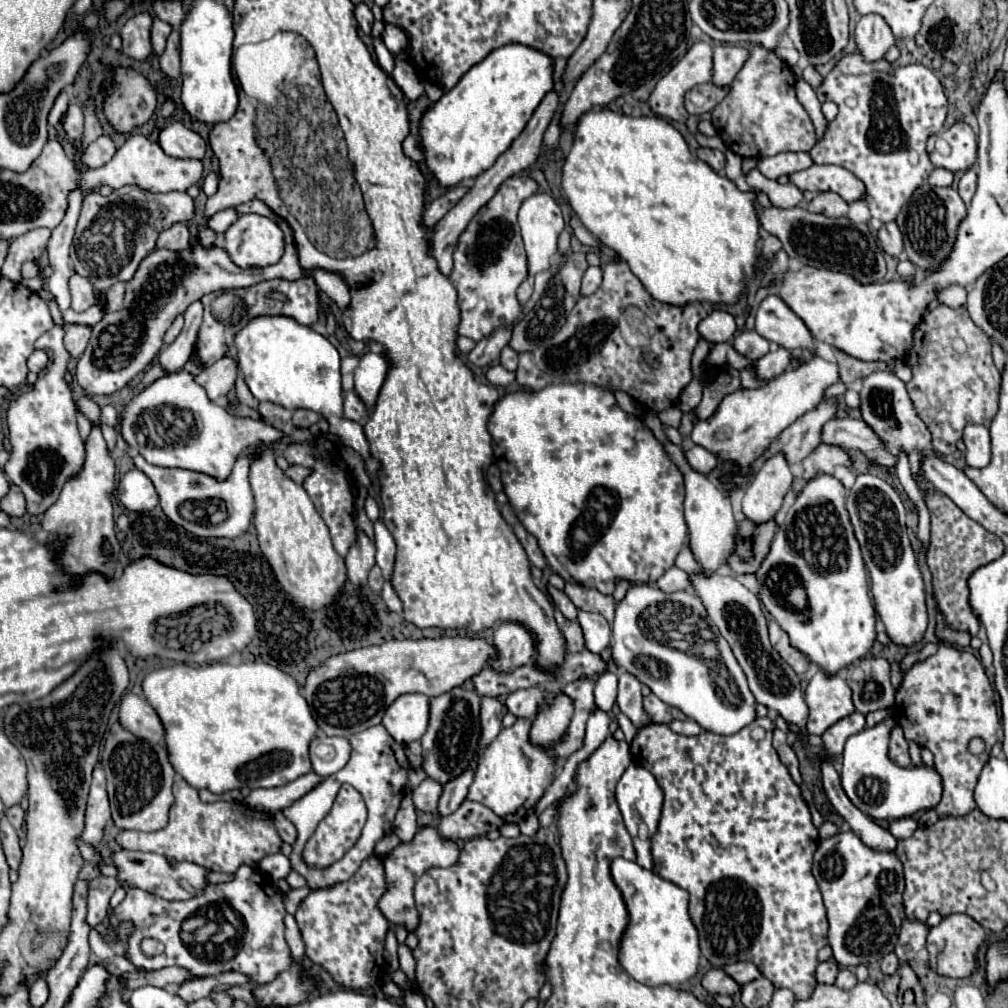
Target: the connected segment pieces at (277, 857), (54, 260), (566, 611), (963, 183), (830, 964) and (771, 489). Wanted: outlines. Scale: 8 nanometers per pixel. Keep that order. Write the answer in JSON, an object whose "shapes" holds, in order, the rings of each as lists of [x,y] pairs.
{"shapes":[[[[281,852],[279,854],[269,854],[267,858],[261,858],[257,862],[261,874],[273,882],[277,880],[283,880],[289,872],[291,872],[291,866],[289,866],[289,858],[283,856]]],[[[75,190],[69,194],[69,210],[63,218],[63,222],[53,230],[49,244],[47,244],[47,256],[49,256],[49,266],[53,270],[47,288],[55,296],[55,302],[59,310],[71,308],[71,292],[69,292],[69,276],[71,276],[71,266],[69,266],[69,248],[73,242],[75,234],[75,224],[79,218],[83,202],[83,192]]],[[[547,586],[547,590],[549,590],[549,596],[551,596],[551,600],[555,602],[555,606],[563,612],[563,616],[565,618],[569,618],[569,620],[575,620],[577,618],[577,608],[575,608],[575,604],[567,598],[567,594],[563,592],[563,590],[557,590],[555,586]]],[[[967,170],[963,174],[963,178],[959,180],[959,196],[963,198],[965,204],[971,204],[975,188],[977,188],[977,172],[975,170]]],[[[827,960],[827,962],[821,962],[817,966],[817,982],[819,984],[835,984],[835,978],[839,974],[839,966],[835,960]]],[[[773,454],[755,470],[755,478],[743,496],[743,514],[757,524],[775,518],[791,484],[793,474],[785,454]]]]}

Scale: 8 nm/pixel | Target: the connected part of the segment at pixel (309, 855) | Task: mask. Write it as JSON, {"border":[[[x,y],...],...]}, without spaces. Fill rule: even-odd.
{"border":[[[343,784],[331,812],[319,822],[317,830],[313,832],[313,836],[307,840],[307,846],[303,848],[303,860],[307,862],[307,866],[327,868],[335,864],[339,858],[343,858],[343,854],[347,854],[347,850],[351,850],[351,846],[355,846],[355,842],[359,840],[365,822],[367,822],[367,808],[363,796],[353,786]]]}

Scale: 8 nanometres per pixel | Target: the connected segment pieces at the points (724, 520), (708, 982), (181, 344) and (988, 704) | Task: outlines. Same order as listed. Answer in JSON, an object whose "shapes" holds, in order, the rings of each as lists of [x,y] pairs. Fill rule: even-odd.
{"shapes":[[[[653,412],[645,414],[643,422],[665,444],[665,450],[669,452],[669,456],[673,458],[673,462],[679,466],[679,470],[685,476],[685,488],[687,488],[687,496],[685,496],[685,520],[687,520],[689,536],[691,536],[691,550],[693,550],[697,562],[703,566],[703,570],[711,570],[713,572],[713,570],[717,570],[719,566],[725,564],[727,556],[733,550],[733,538],[735,538],[737,526],[735,526],[735,518],[733,518],[733,512],[731,512],[731,502],[729,502],[727,494],[719,486],[715,486],[713,482],[709,482],[707,476],[691,470],[691,466],[687,464],[687,460],[683,456],[683,450],[667,440],[665,430],[663,430],[657,414],[653,414]]],[[[713,968],[709,970],[705,976],[703,976],[703,988],[709,992],[709,994],[727,994],[727,996],[733,996],[739,992],[739,984],[723,970],[723,968]]],[[[197,300],[185,310],[185,326],[183,326],[181,334],[175,338],[173,344],[165,346],[159,352],[159,364],[165,372],[181,370],[185,366],[185,362],[189,360],[189,356],[195,350],[201,318],[203,318],[203,304],[201,304],[201,300]]],[[[941,644],[933,656],[913,664],[905,672],[895,696],[895,708],[905,738],[933,752],[935,770],[943,778],[943,798],[935,812],[939,816],[963,816],[971,812],[975,808],[973,790],[977,778],[989,760],[991,746],[997,742],[997,728],[1001,726],[995,692],[981,662],[969,650]],[[973,738],[985,742],[983,754],[969,752],[969,740]]]]}

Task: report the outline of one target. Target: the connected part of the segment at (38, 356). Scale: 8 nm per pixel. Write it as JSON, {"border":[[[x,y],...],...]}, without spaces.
{"border":[[[35,350],[35,352],[29,356],[27,366],[29,366],[29,370],[31,370],[31,372],[35,372],[35,374],[43,372],[43,370],[45,370],[45,366],[47,366],[47,354],[45,354],[43,350]]]}

